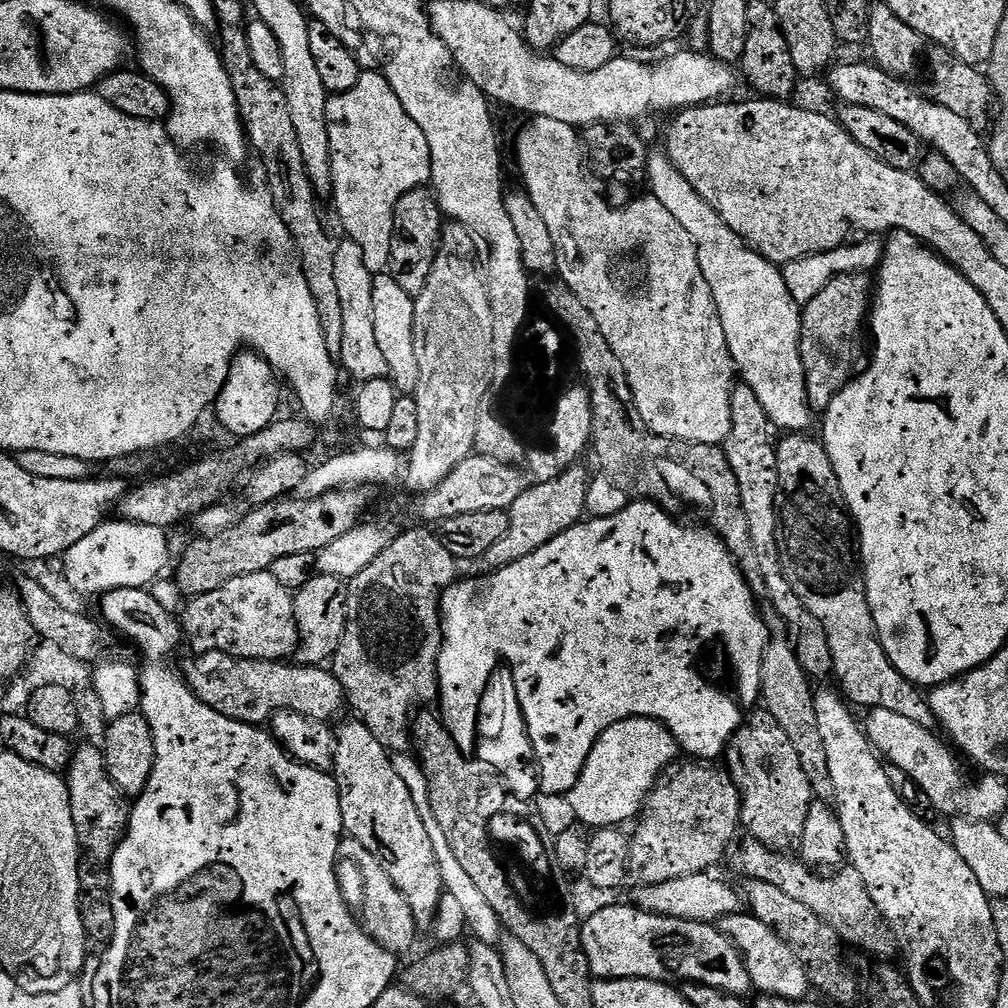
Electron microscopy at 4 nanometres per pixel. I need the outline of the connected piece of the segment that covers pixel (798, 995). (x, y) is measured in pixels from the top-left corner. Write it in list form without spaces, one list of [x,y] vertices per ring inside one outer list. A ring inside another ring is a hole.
[[[748,916],[744,921],[740,918],[733,919],[725,928],[722,928],[724,936],[734,945],[744,962],[744,969],[748,971],[748,978],[753,989],[757,993],[766,996],[777,996],[783,1000],[803,1000],[809,995],[810,985],[808,971],[793,958],[786,950],[783,943],[768,927]]]

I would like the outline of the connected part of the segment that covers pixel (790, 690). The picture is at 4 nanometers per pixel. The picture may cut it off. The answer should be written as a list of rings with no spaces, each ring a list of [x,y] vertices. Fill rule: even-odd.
[[[784,640],[767,641],[764,656],[760,659],[760,700],[768,707],[768,712],[780,723],[782,731],[788,735],[790,743],[800,755],[798,766],[805,777],[812,781],[813,789],[827,789],[828,768],[825,766],[825,754],[820,749],[820,740],[816,734],[815,713],[811,710],[812,696],[806,686],[806,673],[800,665],[793,645]]]

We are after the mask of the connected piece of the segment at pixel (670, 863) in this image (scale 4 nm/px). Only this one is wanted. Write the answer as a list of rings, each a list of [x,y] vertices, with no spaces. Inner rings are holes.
[[[673,762],[661,772],[648,793],[638,819],[636,833],[626,844],[626,868],[636,872],[641,885],[669,882],[670,879],[686,875],[707,873],[733,847],[732,839],[738,832],[740,818],[740,791],[723,767],[712,768],[708,762]]]

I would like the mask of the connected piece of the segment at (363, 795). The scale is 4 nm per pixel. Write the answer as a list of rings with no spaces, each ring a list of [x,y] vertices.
[[[361,734],[352,736],[349,740],[340,740],[336,749],[332,752],[332,772],[330,780],[334,785],[336,797],[340,800],[339,823],[365,848],[373,852],[378,859],[384,860],[384,868],[387,879],[391,880],[393,886],[404,897],[404,900],[412,909],[413,917],[417,921],[424,920],[433,915],[439,909],[442,889],[438,884],[438,876],[430,864],[428,840],[429,829],[423,820],[420,819],[420,812],[411,801],[395,794],[394,780],[391,770],[386,768],[386,750],[378,743],[373,736]]]

